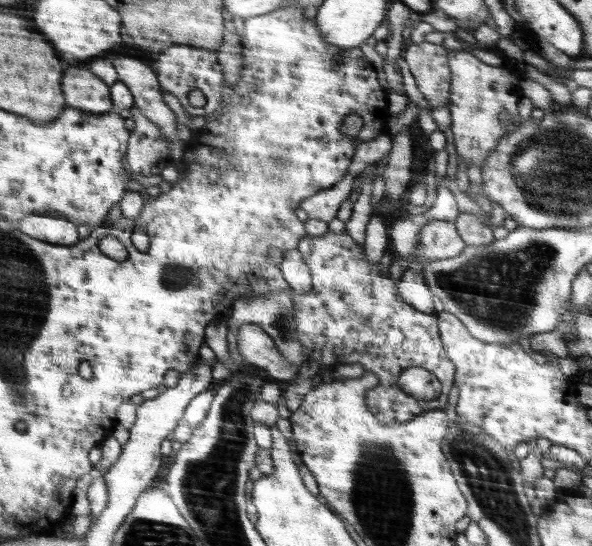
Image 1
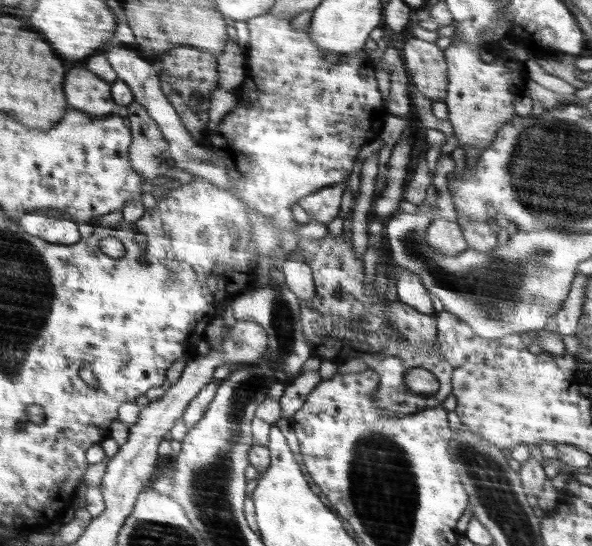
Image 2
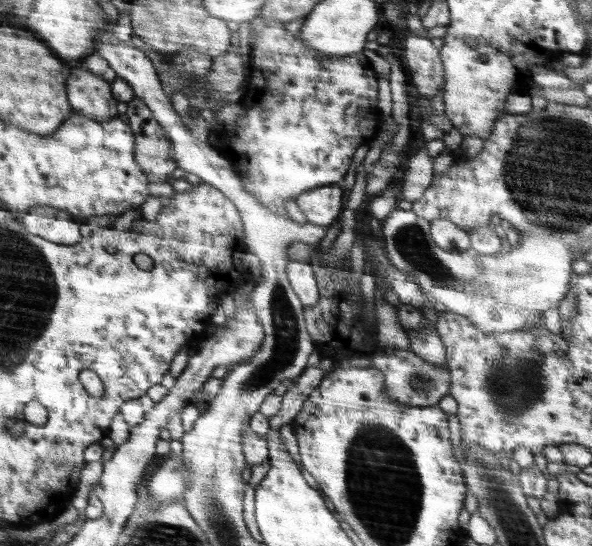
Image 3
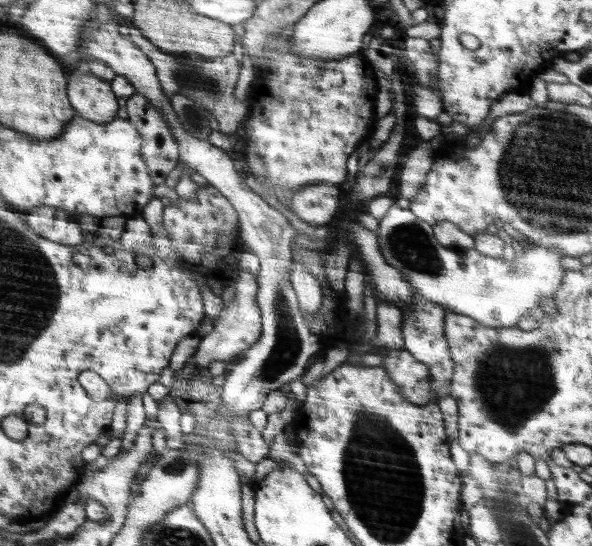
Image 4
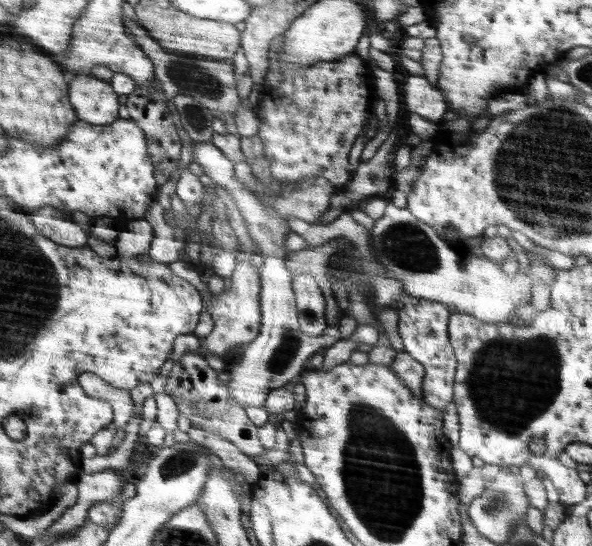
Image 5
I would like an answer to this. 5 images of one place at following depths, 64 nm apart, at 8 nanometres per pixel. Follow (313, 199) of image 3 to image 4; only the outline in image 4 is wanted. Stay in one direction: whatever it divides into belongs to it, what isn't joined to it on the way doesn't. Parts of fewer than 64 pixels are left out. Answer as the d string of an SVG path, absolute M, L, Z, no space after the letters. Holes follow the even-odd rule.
M312 184L294 191L288 210L311 225L326 225L332 220L338 202L338 186Z

